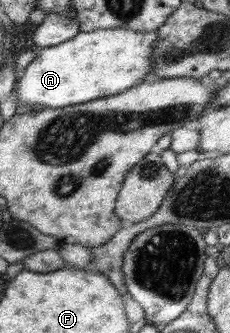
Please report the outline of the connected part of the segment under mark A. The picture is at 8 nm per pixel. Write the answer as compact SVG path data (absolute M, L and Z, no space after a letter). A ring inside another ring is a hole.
M114 28L114 30L94 30L92 32L80 31L66 42L42 47L40 54L28 64L24 74L16 83L16 100L18 104L26 104L32 110L44 110L44 108L64 108L72 104L82 104L97 98L117 95L142 83L144 77L150 75L152 71L150 51L152 51L152 45L156 43L156 37L158 34L154 30L134 32L134 30Z

